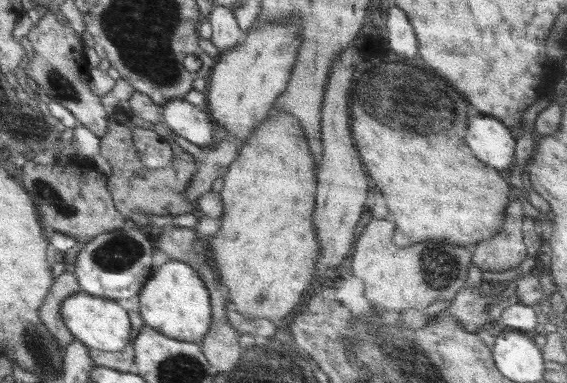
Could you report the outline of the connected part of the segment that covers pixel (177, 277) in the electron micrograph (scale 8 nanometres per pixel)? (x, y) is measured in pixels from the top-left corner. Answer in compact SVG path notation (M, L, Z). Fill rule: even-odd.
M171 259L155 267L143 284L138 298L138 311L146 326L166 336L198 344L210 328L211 298L205 282L189 264Z

